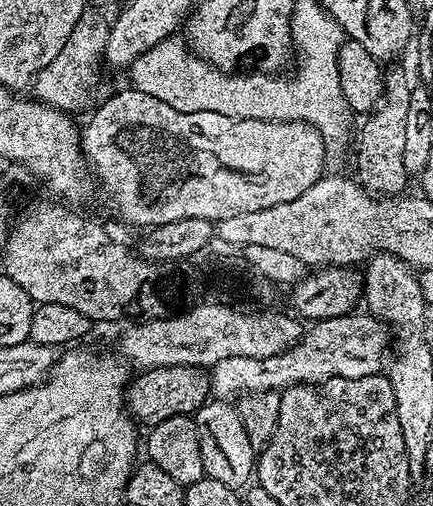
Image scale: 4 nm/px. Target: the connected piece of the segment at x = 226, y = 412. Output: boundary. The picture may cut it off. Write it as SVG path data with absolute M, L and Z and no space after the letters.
M213 397L192 418L199 433L199 453L203 453L206 476L215 481L223 481L223 485L234 489L248 488L255 475L255 452L247 438L247 429L243 429L243 417L239 417L236 406L232 402Z

